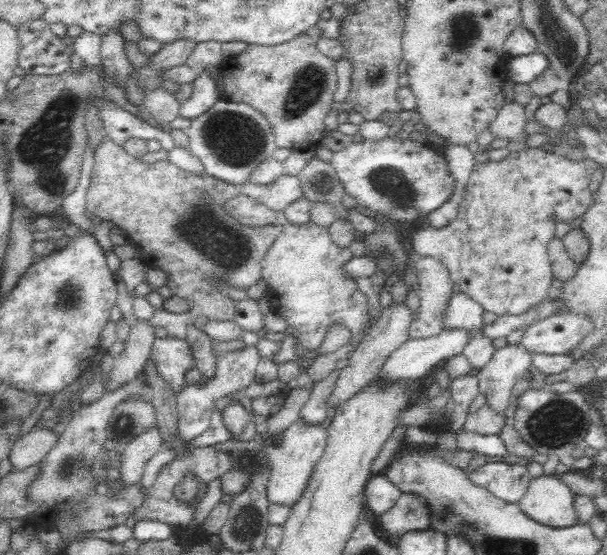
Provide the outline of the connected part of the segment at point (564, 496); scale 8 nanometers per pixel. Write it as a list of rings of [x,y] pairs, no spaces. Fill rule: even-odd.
[[[556,475],[532,479],[519,508],[530,519],[548,527],[570,527],[576,524],[575,494]]]

